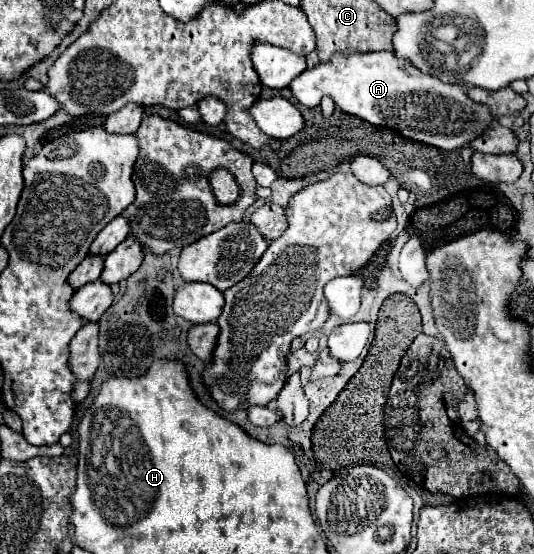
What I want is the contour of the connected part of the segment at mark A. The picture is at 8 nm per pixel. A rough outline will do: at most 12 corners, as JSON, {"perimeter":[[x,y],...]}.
{"perimeter":[[392,51],[334,53],[290,91],[442,151],[492,121]]}

